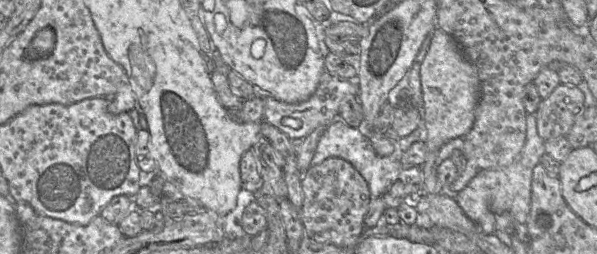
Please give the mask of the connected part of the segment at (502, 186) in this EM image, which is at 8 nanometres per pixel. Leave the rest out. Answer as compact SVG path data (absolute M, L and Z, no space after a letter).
M535 114L526 115L526 142L511 165L502 169L478 170L471 181L453 195L464 214L485 234L496 232L496 215L507 215L516 224L526 224L531 206L531 183L534 167L545 154L545 141L539 136Z

